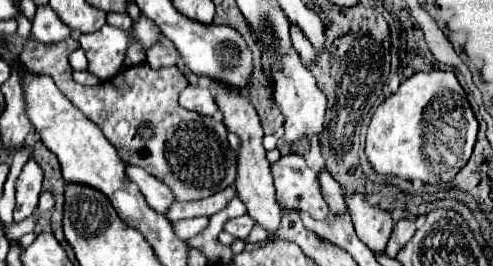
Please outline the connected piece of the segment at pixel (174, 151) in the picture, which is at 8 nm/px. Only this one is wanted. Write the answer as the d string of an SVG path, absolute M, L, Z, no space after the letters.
M73 37L59 43L27 39L19 59L35 75L49 75L61 93L103 131L125 163L143 167L149 175L169 185L177 201L205 199L233 185L237 153L227 141L227 127L213 117L191 113L177 103L179 91L189 85L177 65L151 69L149 63L141 63L127 67L95 87L83 87L71 77L69 55L75 49L79 49L79 41Z

